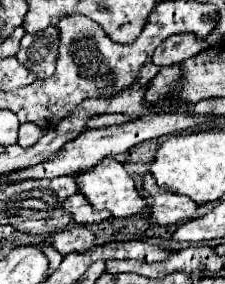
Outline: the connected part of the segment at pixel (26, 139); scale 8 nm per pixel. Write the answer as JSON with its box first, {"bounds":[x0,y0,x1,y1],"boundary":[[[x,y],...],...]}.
{"bounds":[18,124,42,148],"boundary":[[[20,124],[20,138],[18,144],[22,148],[28,148],[32,144],[36,144],[42,138],[42,132],[36,132],[36,124]]]}

